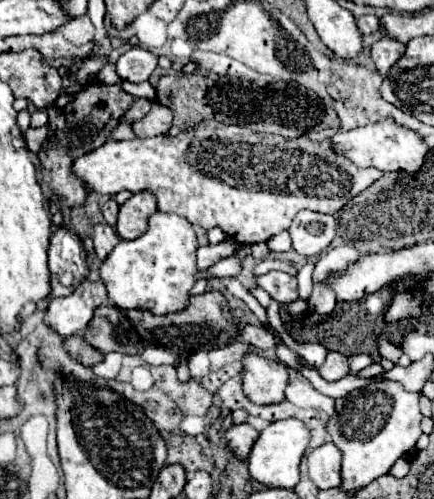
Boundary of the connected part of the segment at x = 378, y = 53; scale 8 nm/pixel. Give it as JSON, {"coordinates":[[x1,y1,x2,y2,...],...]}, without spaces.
{"coordinates":[[385,37,373,45,371,57,373,57,381,77,387,77,389,69,401,59,401,53,405,53,405,45,401,45,399,41,389,41,389,37]]}

